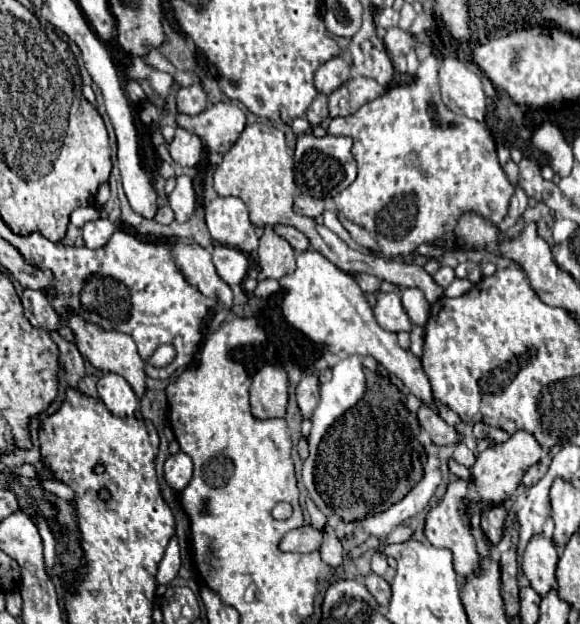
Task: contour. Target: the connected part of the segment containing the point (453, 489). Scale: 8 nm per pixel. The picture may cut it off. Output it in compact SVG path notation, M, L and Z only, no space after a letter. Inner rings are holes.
M517 431L505 443L489 447L480 453L471 468L471 479L467 479L467 481L457 479L453 483L449 483L445 497L437 503L437 507L433 507L427 513L425 537L433 547L451 549L455 573L459 579L463 579L463 581L469 579L471 575L475 575L479 571L479 565L481 565L479 563L481 555L477 551L473 527L467 523L467 513L473 513L477 517L483 511L491 509L493 505L503 505L515 493L525 469L535 465L537 461L546 456L547 452L547 449L537 445L533 435L529 435L527 431Z

